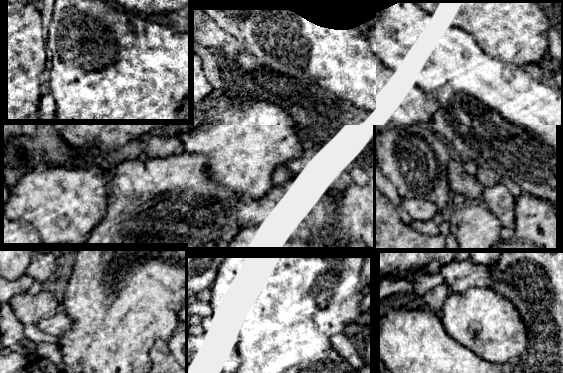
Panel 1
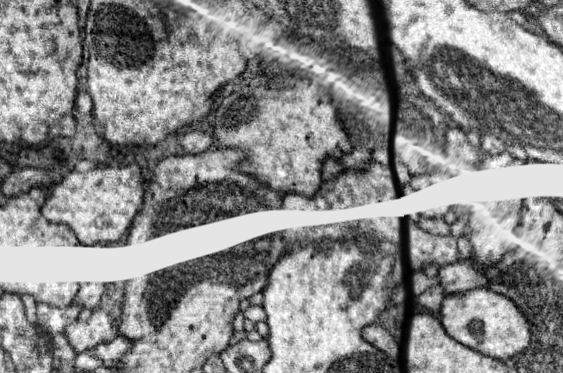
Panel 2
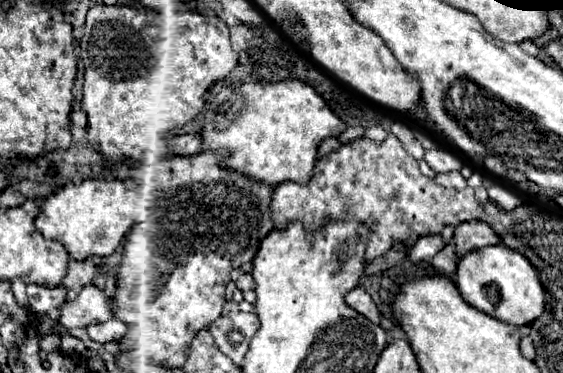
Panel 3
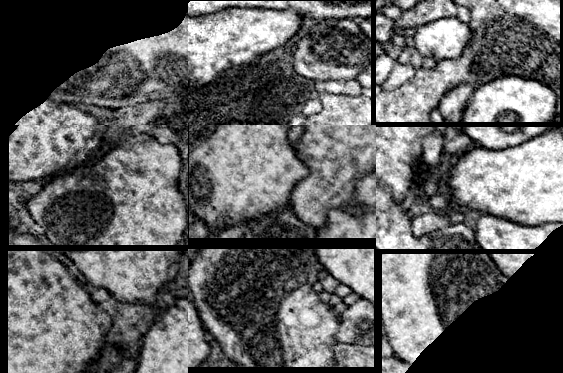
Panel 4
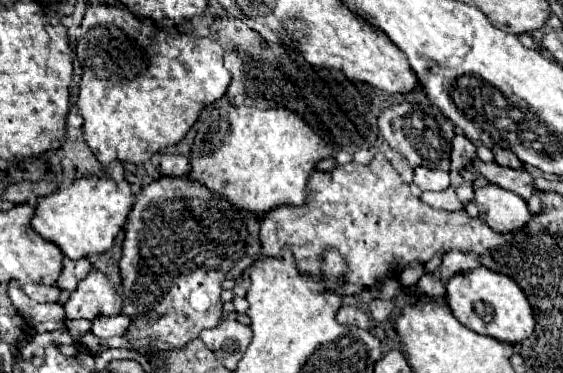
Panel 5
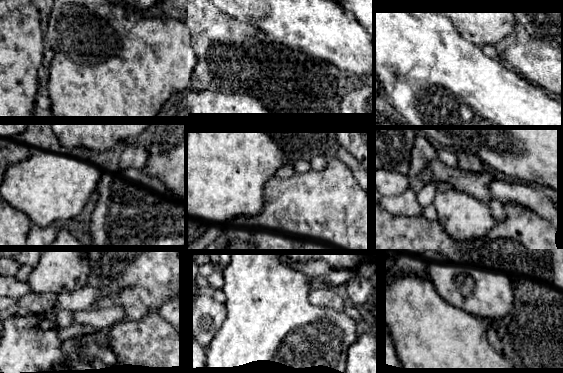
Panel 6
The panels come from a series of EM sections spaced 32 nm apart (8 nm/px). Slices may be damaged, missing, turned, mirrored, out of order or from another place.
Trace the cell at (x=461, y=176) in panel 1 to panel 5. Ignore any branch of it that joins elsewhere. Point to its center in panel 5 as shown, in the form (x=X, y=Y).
(x=463, y=150)

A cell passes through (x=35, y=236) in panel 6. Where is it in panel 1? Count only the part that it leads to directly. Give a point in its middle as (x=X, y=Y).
(x=41, y=266)

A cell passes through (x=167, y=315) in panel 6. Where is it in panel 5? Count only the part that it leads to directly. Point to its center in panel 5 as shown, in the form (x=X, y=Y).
(x=228, y=342)

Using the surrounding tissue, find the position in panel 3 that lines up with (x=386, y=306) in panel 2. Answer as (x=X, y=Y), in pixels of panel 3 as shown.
(x=370, y=273)

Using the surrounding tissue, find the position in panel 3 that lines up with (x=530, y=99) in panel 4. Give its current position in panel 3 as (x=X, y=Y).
(x=522, y=295)

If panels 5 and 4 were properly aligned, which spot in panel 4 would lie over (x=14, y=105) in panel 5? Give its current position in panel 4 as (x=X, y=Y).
(x=48, y=329)

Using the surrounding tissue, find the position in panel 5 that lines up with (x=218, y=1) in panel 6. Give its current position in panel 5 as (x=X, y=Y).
(x=250, y=21)

